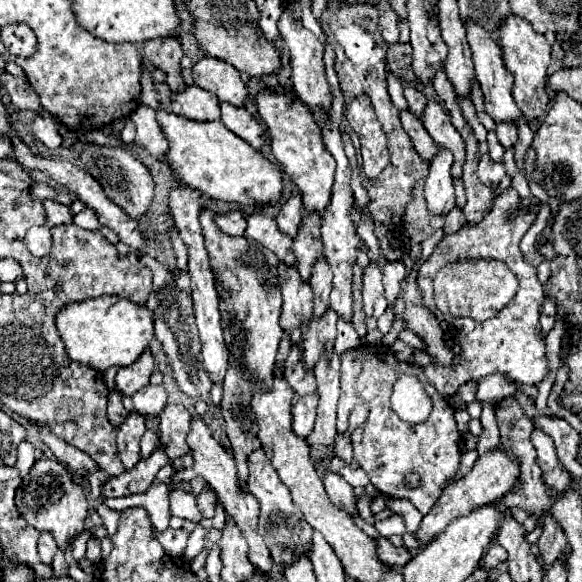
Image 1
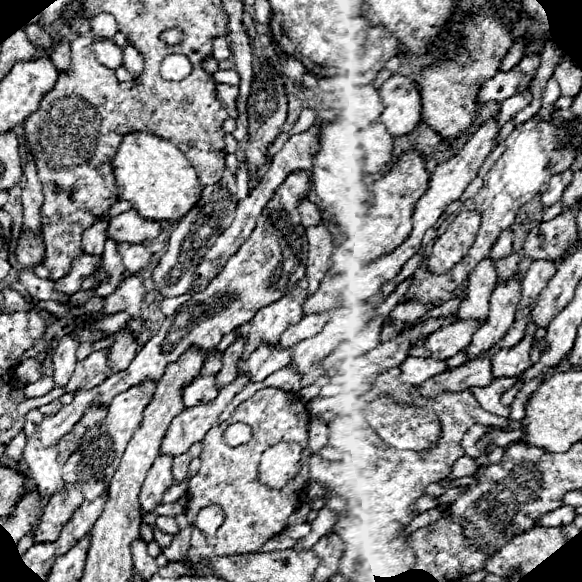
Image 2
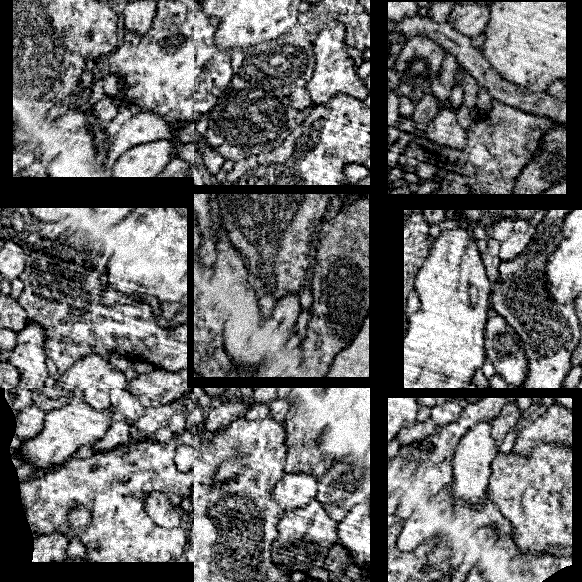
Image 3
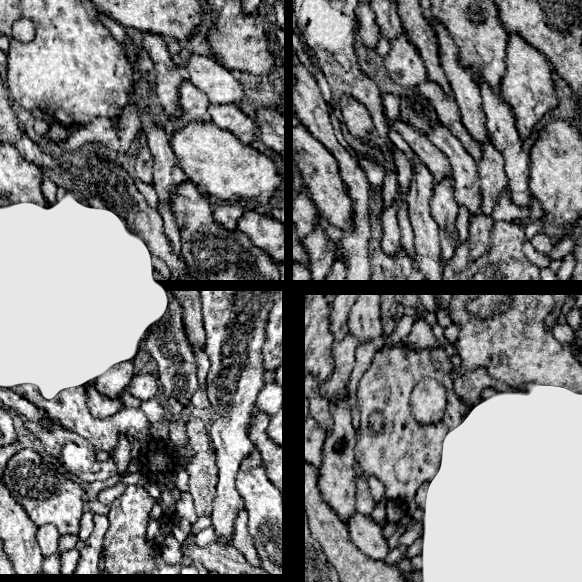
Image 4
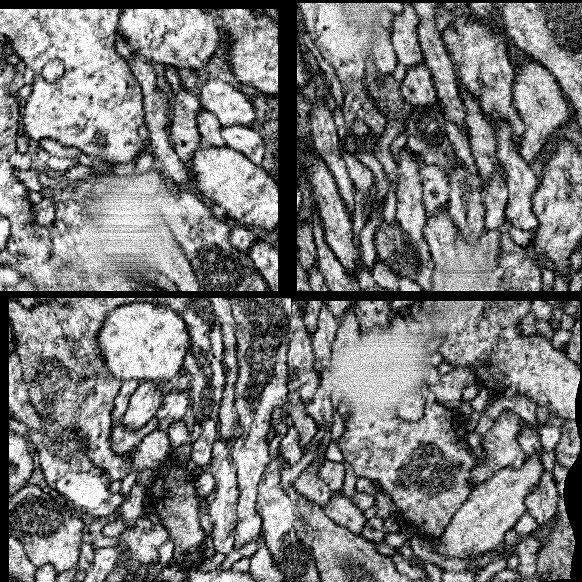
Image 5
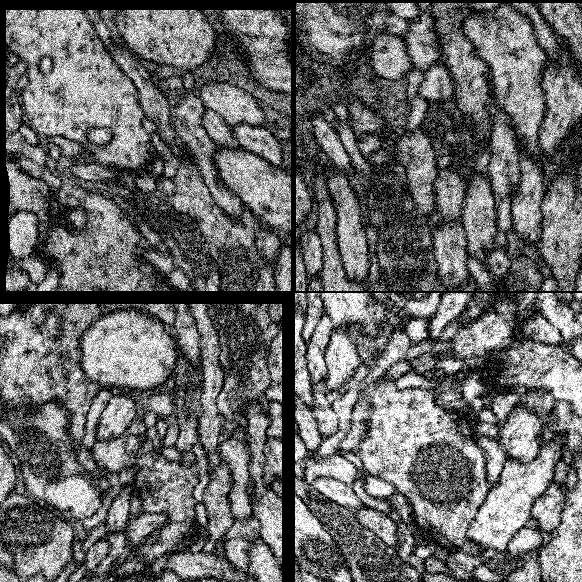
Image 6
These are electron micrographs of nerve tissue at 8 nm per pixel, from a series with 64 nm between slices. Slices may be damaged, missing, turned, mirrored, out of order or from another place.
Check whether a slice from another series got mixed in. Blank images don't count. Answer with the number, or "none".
3

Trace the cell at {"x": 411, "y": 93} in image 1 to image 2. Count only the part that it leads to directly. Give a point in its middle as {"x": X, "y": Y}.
{"x": 506, "y": 268}

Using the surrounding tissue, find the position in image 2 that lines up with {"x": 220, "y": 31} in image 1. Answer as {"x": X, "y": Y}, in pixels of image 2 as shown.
{"x": 445, "y": 67}

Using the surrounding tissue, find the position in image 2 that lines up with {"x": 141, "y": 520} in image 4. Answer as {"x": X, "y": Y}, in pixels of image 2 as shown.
{"x": 18, "y": 348}

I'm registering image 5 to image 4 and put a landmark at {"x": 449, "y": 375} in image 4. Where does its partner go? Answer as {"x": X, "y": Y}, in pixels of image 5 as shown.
{"x": 430, "y": 383}

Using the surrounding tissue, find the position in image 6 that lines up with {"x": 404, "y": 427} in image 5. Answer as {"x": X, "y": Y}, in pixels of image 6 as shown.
{"x": 407, "y": 430}

